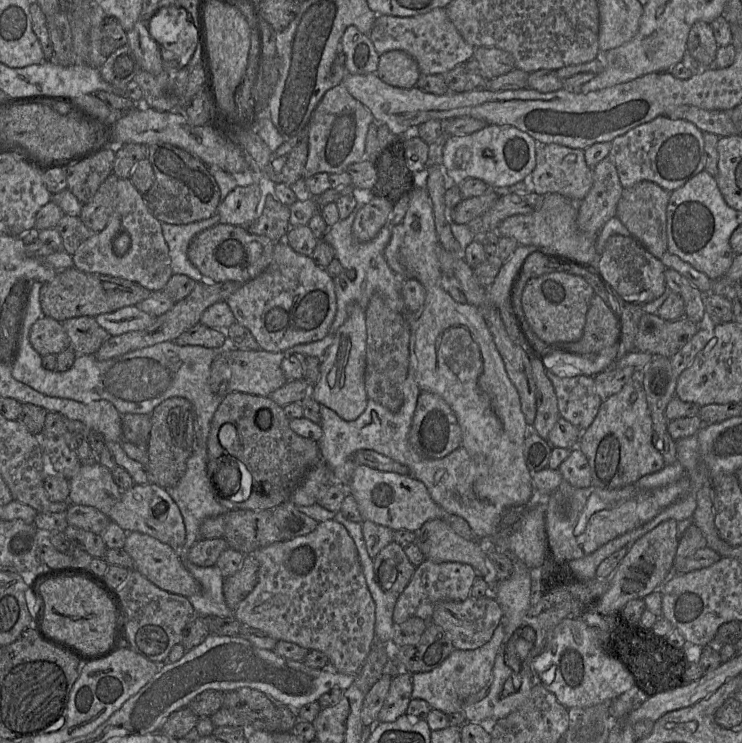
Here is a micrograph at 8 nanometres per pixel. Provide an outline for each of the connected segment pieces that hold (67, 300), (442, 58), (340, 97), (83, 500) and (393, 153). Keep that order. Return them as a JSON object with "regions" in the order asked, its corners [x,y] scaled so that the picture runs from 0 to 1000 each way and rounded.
{"regions":[[[[96,359],[78,363],[69,378],[59,381],[54,392],[54,409],[59,425],[85,433],[100,427],[128,427],[150,421],[170,412],[183,410],[204,396],[202,390],[183,380],[148,370],[116,367]]],[[[600,11],[555,23],[508,20],[497,50],[511,74],[528,67],[551,73],[562,83],[567,101],[598,101],[637,78],[640,66],[616,42]]],[[[460,112],[442,121],[420,152],[415,167],[415,209],[408,238],[416,240],[427,233],[460,233],[476,219],[493,214],[492,194],[497,170],[505,164],[501,152],[480,135]]],[[[133,622],[109,626],[105,637],[93,645],[93,657],[94,678],[123,681],[143,693],[164,666],[150,634]]],[[[534,183],[503,217],[508,242],[501,252],[503,264],[532,275],[555,253],[558,234],[549,225],[546,188]]]]}

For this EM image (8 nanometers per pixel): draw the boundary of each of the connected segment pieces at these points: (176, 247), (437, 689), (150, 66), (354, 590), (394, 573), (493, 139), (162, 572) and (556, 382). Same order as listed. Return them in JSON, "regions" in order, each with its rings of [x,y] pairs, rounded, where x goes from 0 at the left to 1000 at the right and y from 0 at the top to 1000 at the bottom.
{"regions":[[[[292,287],[287,291],[253,301],[226,301],[217,299],[221,322],[226,330],[233,369],[248,369],[265,381],[279,378],[270,365],[256,353],[252,336],[256,324],[271,311],[296,300]]],[[[673,840],[654,868],[639,875],[612,873],[588,899],[575,904],[555,906],[555,939],[570,941],[582,954],[593,956],[602,962],[617,957],[629,938],[646,931],[659,918],[678,859],[679,845]]],[[[189,27],[171,43],[171,61],[179,69],[190,94],[212,101],[220,94],[220,81],[212,57]]],[[[451,699],[430,703],[426,712],[416,719],[400,721],[389,727],[380,727],[345,740],[341,747],[348,755],[348,781],[342,793],[327,806],[318,821],[315,830],[329,844],[337,844],[357,852],[372,861],[384,861],[399,865],[412,873],[430,875],[443,886],[443,898],[462,907],[481,907],[492,891],[505,863],[505,810],[496,793],[482,740],[477,727],[466,711]]],[[[531,727],[503,752],[504,781],[520,797],[542,798],[559,764],[542,734]]],[[[656,168],[629,182],[605,182],[596,205],[601,256],[629,240],[652,244],[660,253],[681,253],[713,242],[722,222],[724,190],[691,170]]],[[[171,716],[166,739],[178,750],[181,766],[214,791],[249,803],[270,797],[270,786],[249,764],[240,743],[229,734],[190,716]]],[[[740,499],[736,502],[748,525],[755,560],[783,580],[791,577],[811,542],[802,525],[801,507],[753,507]]]]}

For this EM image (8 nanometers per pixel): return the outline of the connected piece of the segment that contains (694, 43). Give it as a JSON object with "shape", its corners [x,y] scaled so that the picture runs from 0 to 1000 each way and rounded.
{"shape":[[[949,28],[937,30],[926,52],[926,69],[930,74],[949,89],[957,90],[968,65],[958,34]]]}

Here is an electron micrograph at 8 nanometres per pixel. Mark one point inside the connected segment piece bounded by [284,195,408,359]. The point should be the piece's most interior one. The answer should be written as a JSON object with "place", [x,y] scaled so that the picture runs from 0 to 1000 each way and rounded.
{"place":[492,366]}

